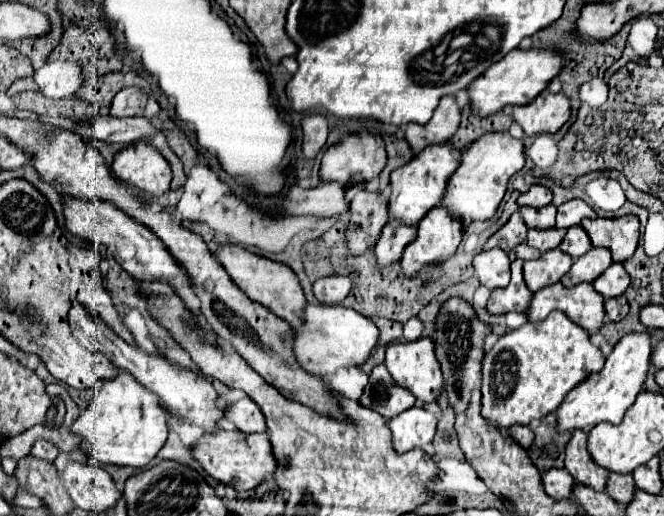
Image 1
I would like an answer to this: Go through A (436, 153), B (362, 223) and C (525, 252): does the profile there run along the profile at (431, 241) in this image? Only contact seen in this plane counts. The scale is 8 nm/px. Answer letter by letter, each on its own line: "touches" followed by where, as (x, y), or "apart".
A: touches (427, 214)
B: apart
C: apart

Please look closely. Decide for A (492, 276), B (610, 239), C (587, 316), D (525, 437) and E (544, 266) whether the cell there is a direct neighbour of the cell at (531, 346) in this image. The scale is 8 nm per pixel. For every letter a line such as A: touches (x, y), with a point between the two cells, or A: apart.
A: apart
B: apart
C: touches (566, 316)
D: touches (518, 423)
E: apart

